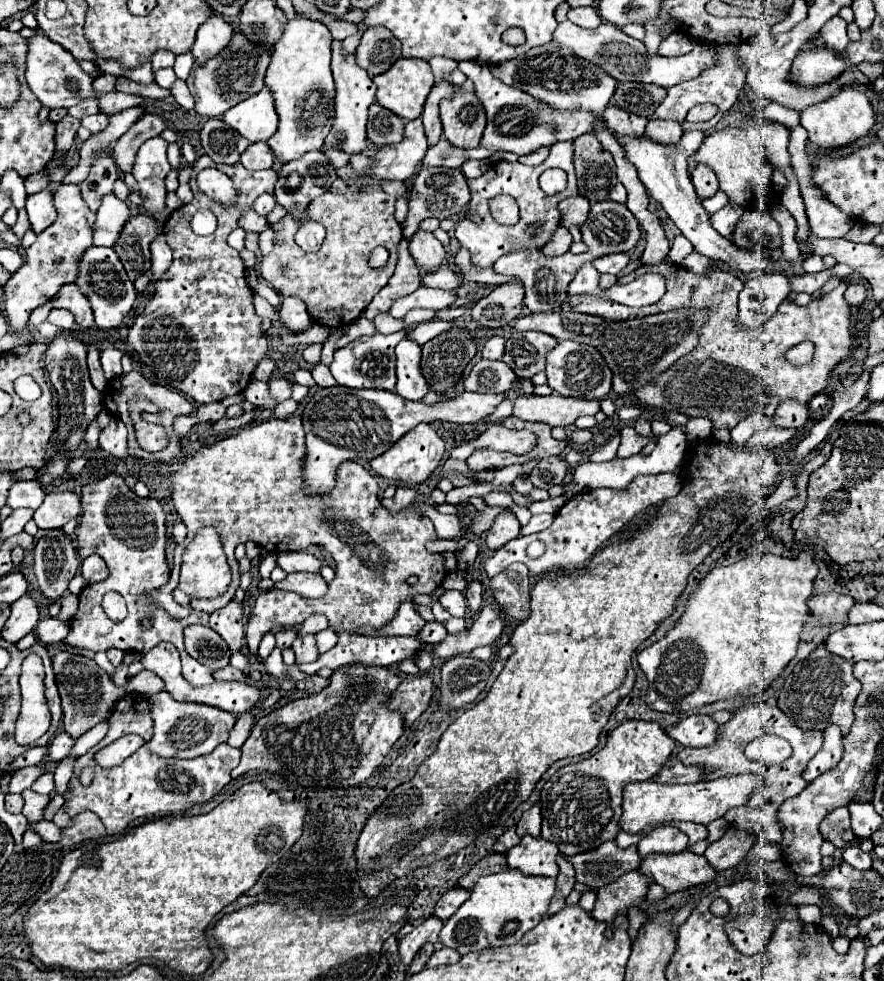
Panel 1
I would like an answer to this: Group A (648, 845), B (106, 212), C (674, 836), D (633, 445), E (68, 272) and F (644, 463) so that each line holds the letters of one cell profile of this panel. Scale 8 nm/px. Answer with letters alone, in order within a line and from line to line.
A C
B
D
E
F

